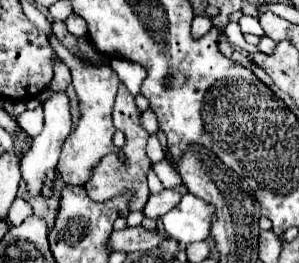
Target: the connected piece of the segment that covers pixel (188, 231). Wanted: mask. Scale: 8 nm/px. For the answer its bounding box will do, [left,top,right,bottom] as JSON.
[162,193,216,245]

